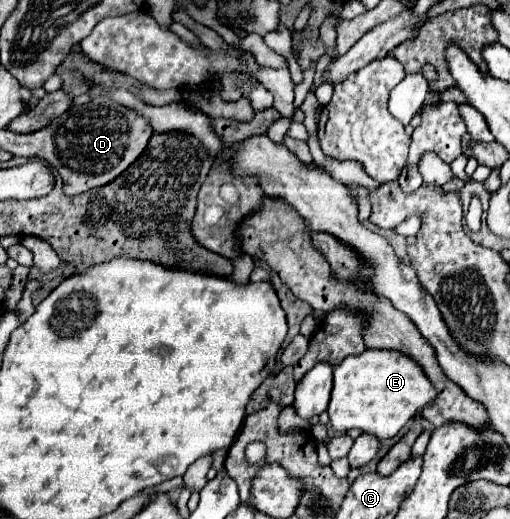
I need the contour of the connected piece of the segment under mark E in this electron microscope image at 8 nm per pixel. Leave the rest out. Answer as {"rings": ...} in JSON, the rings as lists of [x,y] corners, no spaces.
{"rings":[[[365,350],[359,356],[347,356],[333,370],[333,392],[329,402],[329,420],[337,432],[357,428],[379,440],[393,438],[427,402],[435,398],[435,388],[417,362],[401,352]]]}

